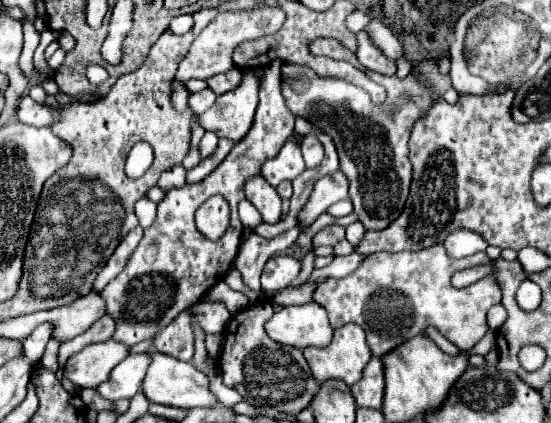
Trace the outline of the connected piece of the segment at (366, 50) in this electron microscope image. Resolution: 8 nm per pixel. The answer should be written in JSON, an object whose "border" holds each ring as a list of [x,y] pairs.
{"border":[[[360,31],[356,37],[358,37],[356,57],[366,69],[374,69],[374,71],[384,73],[384,75],[394,75],[396,73],[396,63],[388,61],[388,57],[384,57],[384,53],[380,53],[380,49],[376,49],[372,45],[372,41],[368,41],[368,33]]]}

